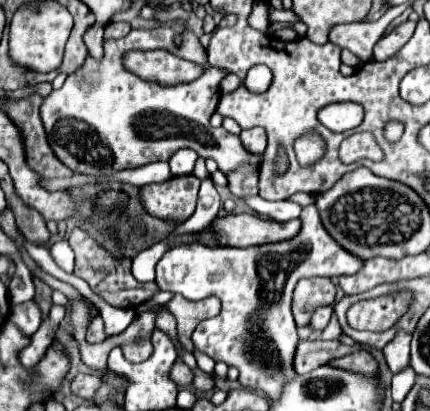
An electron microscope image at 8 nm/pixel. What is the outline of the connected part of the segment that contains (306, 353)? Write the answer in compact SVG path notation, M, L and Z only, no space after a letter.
M303 341L297 345L295 357L293 357L293 367L295 367L295 373L305 375L305 373L325 365L329 359L349 355L357 349L369 349L369 347L359 345L359 343L353 347L347 347L339 341Z

